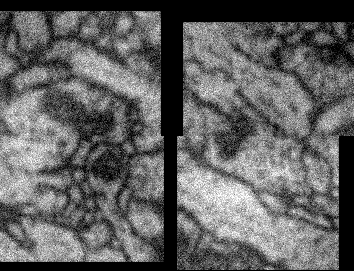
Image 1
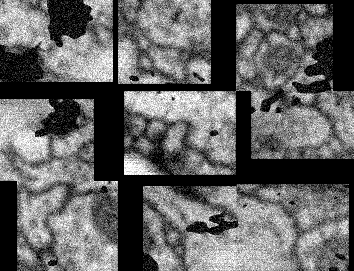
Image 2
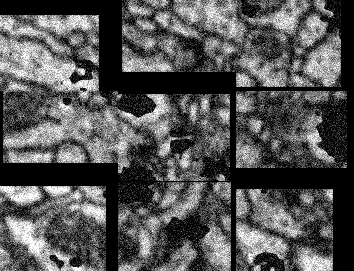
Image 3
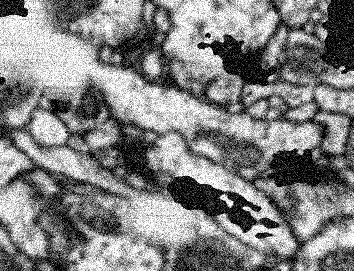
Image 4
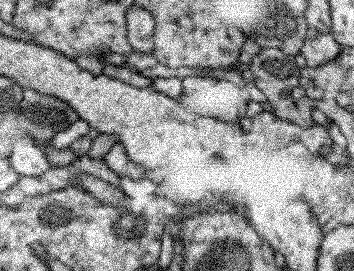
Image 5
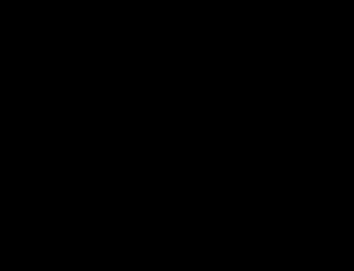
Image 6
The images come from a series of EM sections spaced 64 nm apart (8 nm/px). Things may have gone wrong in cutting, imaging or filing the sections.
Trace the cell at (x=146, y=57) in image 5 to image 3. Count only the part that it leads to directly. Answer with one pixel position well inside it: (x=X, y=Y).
(x=135, y=8)

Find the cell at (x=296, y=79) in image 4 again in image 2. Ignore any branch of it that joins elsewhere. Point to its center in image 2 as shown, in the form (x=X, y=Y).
(x=277, y=61)

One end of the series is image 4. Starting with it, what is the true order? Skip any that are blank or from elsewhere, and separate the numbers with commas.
4, 2, 1, 5, 3

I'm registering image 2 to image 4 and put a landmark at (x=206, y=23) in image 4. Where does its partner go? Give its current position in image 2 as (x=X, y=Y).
(x=169, y=8)

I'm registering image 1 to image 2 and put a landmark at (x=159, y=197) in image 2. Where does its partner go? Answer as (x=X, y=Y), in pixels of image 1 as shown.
(x=120, y=85)

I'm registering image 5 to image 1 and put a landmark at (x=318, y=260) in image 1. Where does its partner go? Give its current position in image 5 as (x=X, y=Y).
(x=125, y=119)

